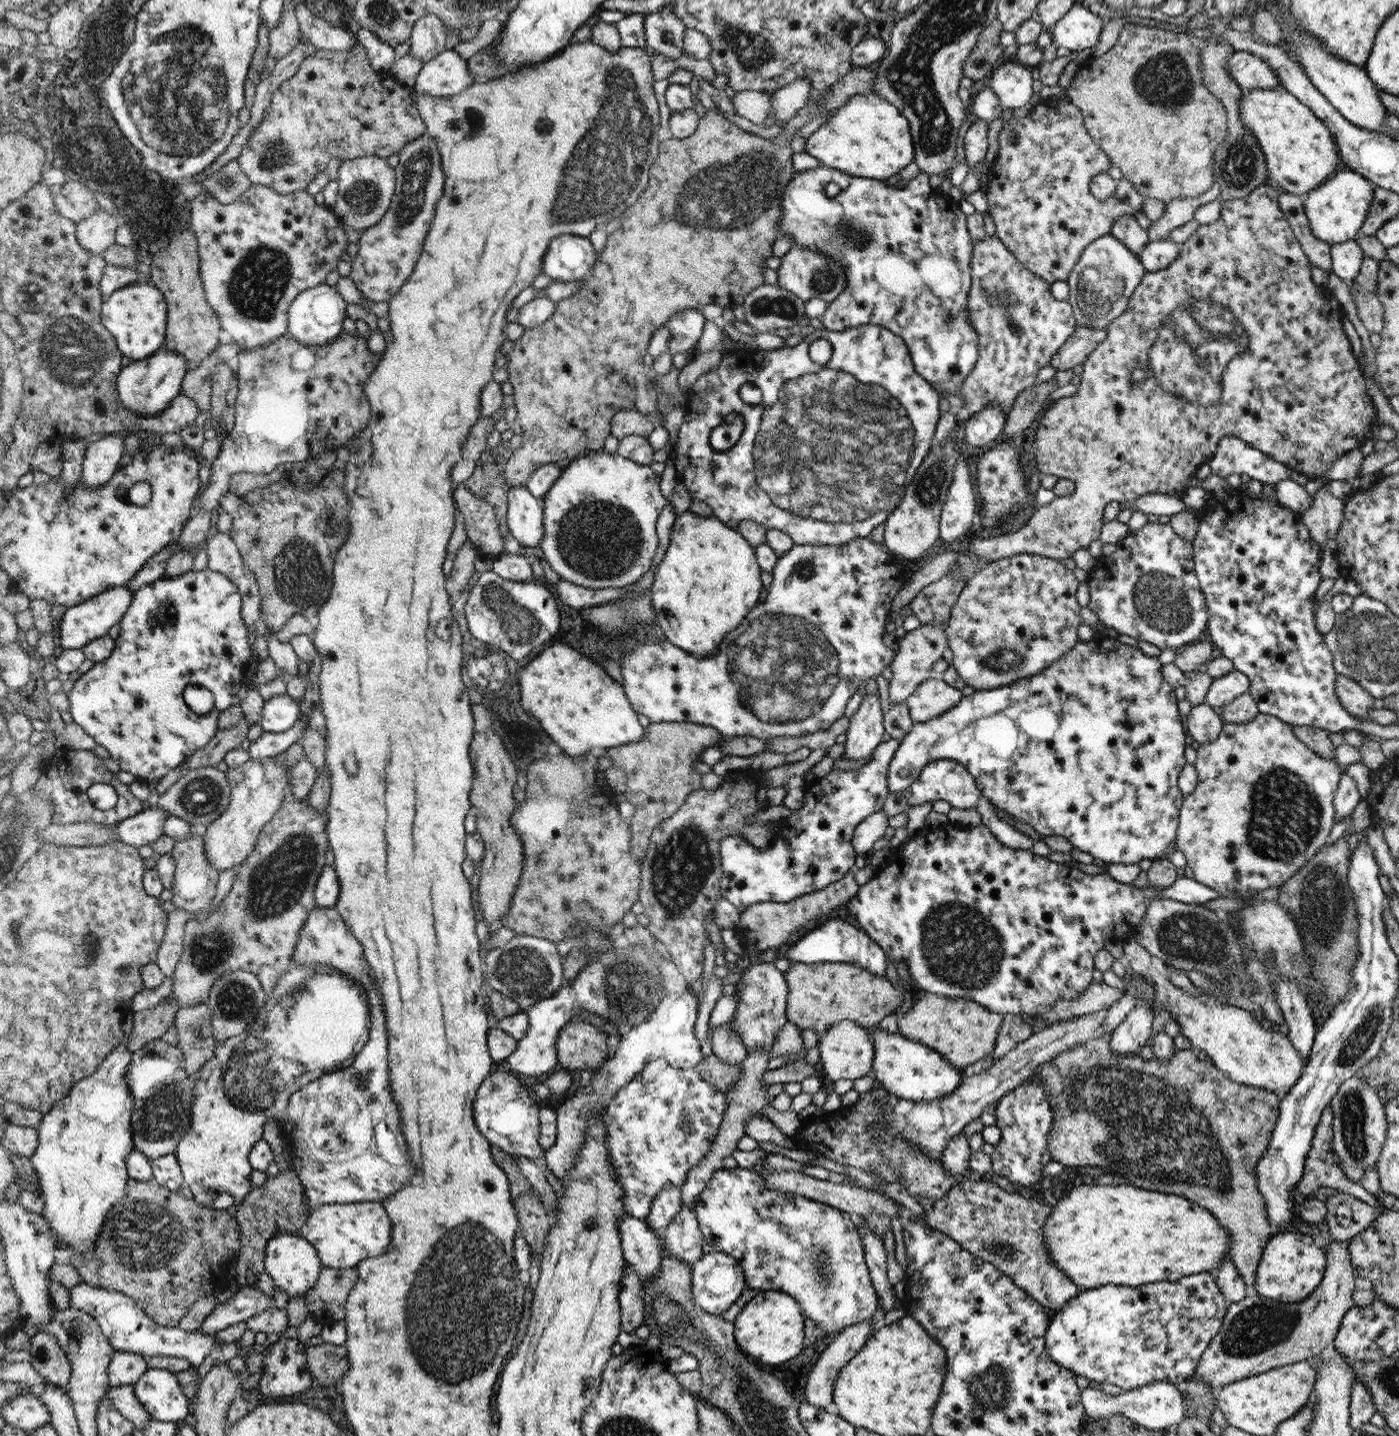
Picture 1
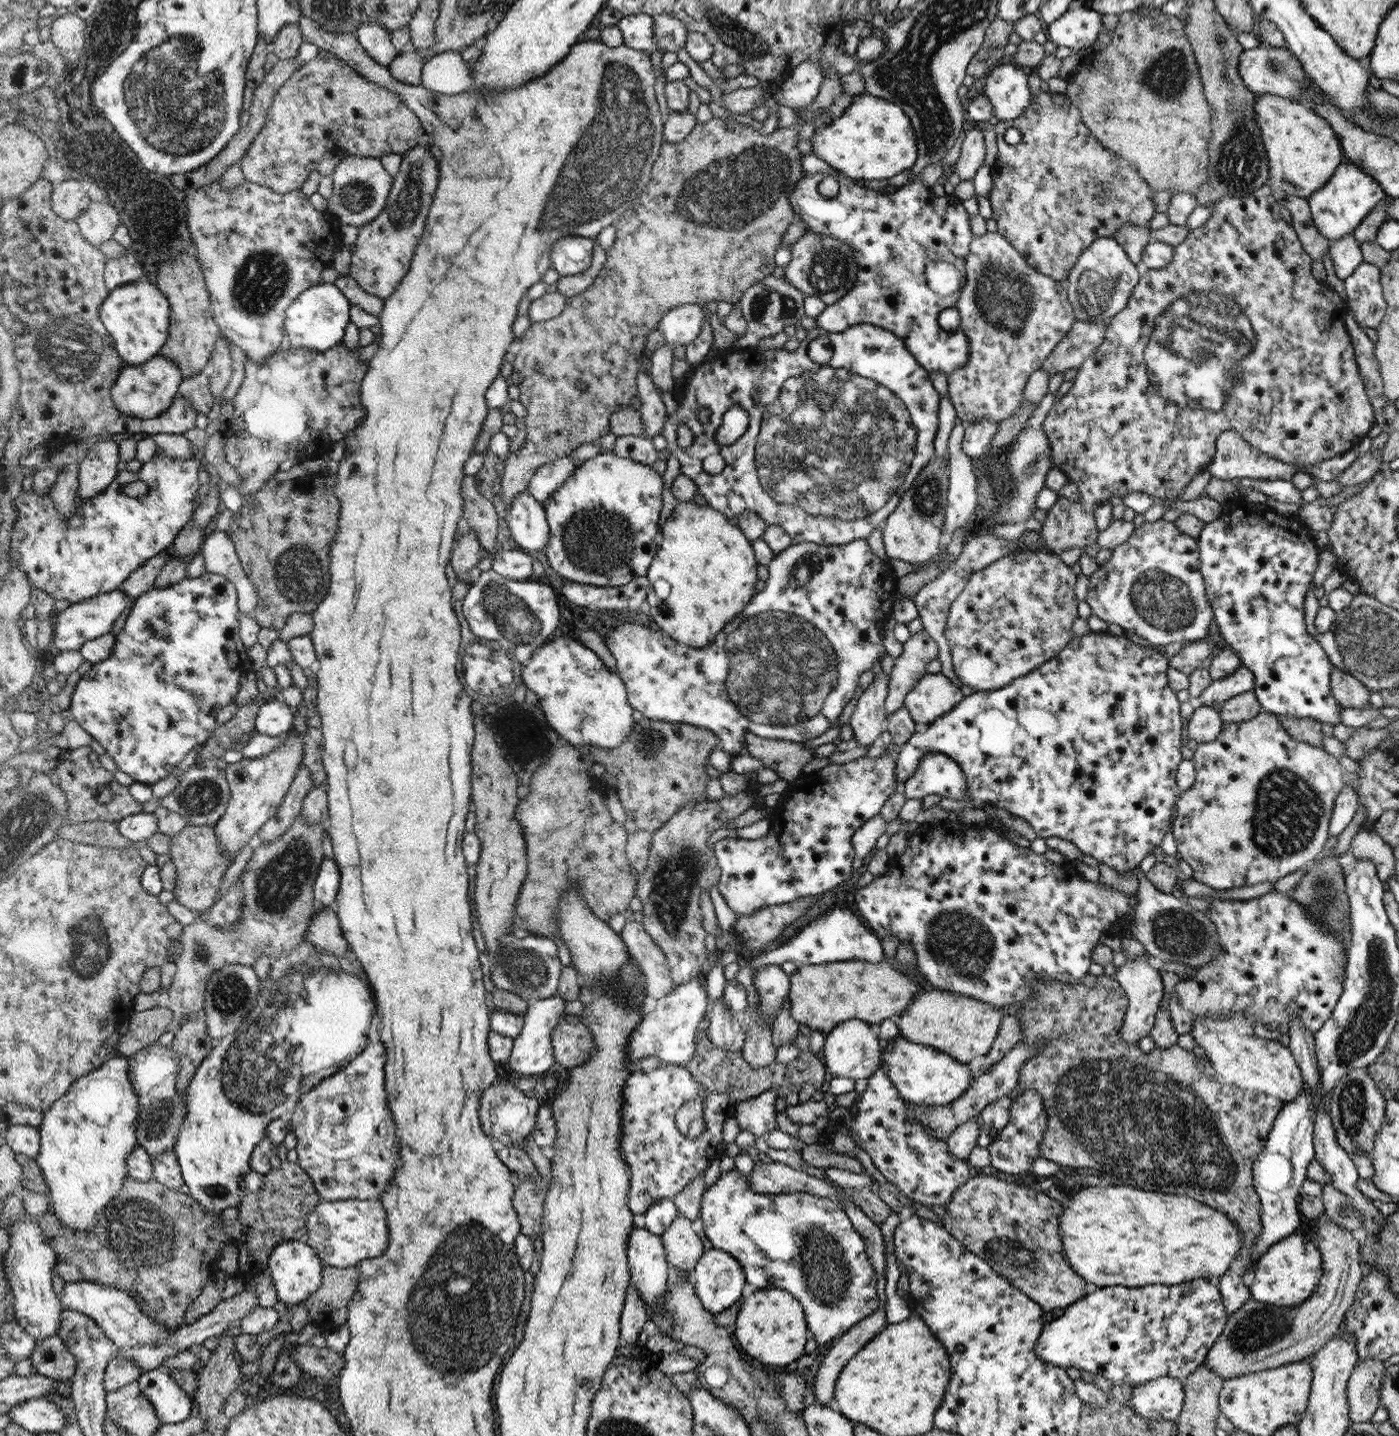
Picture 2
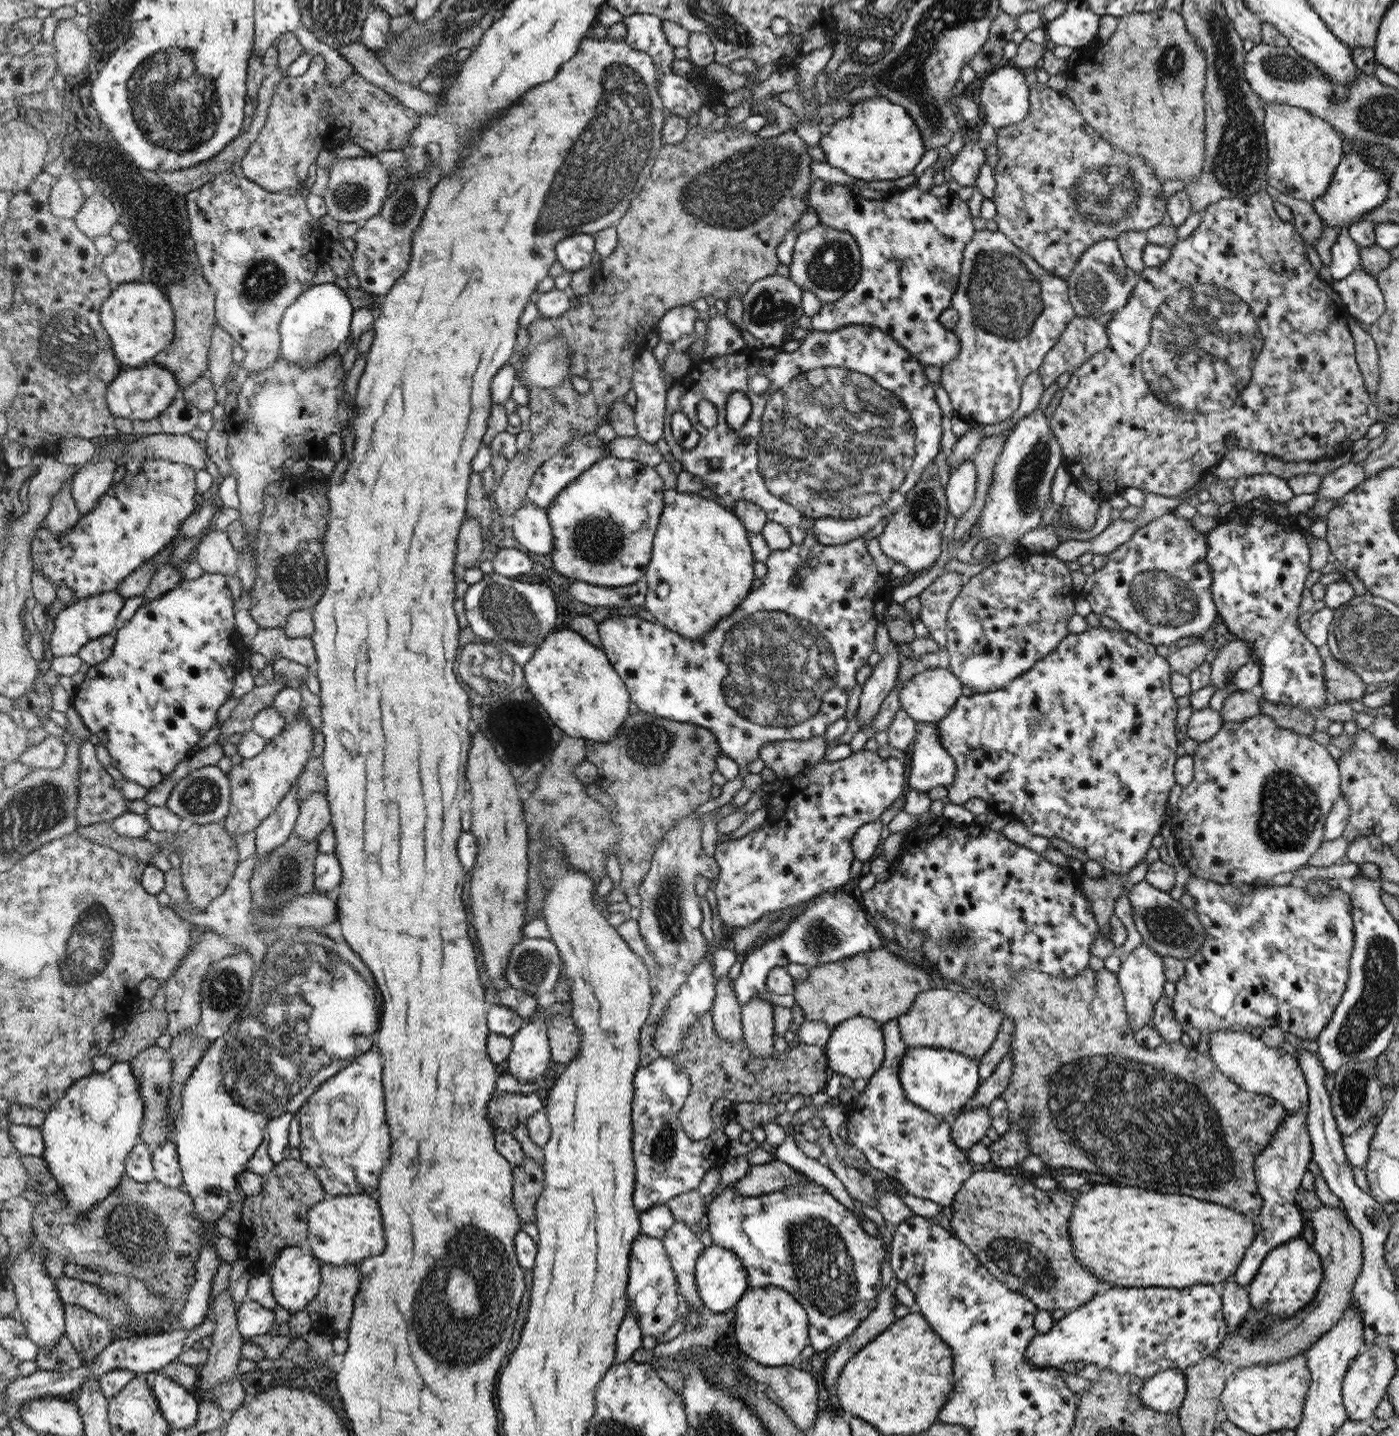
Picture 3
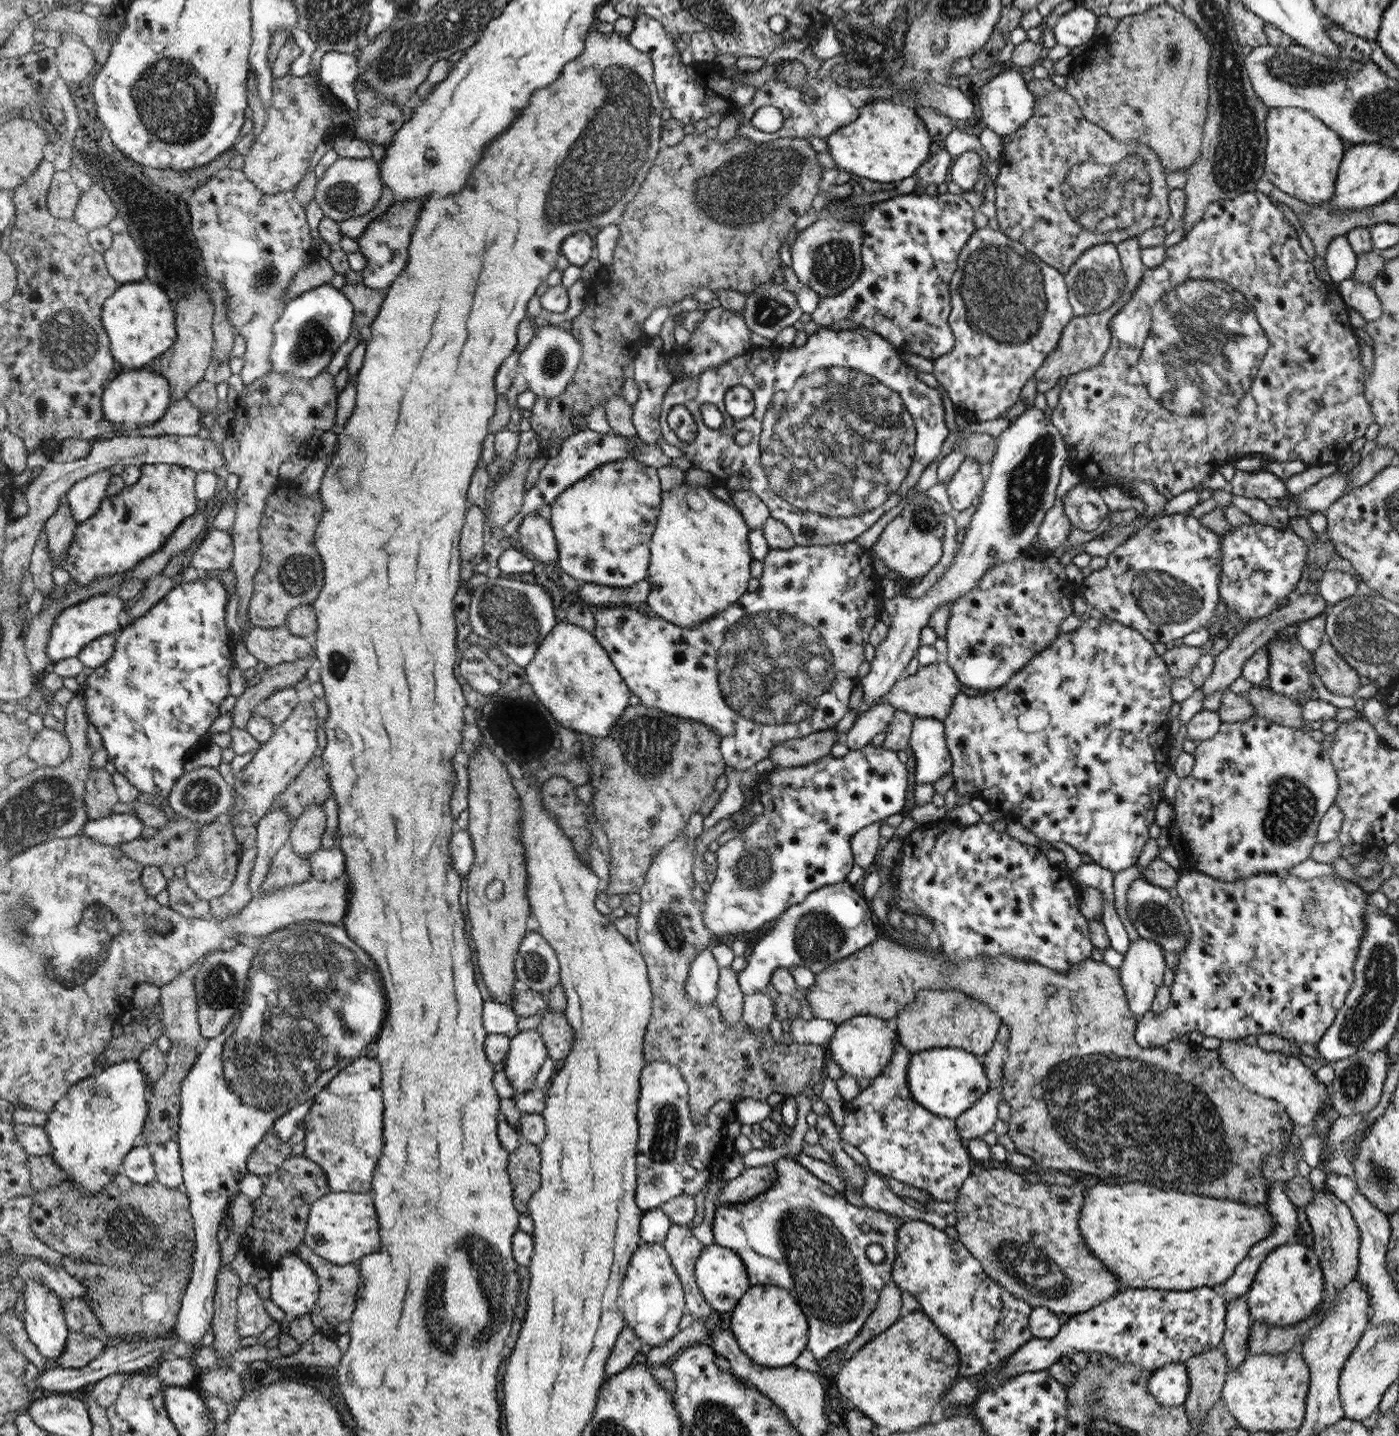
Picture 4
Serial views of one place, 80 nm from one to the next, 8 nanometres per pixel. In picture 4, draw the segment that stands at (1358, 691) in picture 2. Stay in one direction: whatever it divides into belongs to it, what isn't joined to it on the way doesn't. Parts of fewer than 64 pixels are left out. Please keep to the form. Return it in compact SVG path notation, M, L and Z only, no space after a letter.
M1330 642L1314 650L1313 659L1315 672L1330 692L1351 696L1360 688L1360 675L1330 645Z

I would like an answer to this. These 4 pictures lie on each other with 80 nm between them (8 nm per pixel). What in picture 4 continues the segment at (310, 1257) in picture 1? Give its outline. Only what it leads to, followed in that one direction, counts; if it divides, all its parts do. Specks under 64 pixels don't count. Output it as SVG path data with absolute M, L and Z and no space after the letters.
M286 1252L269 1281L272 1302L288 1314L290 1321L314 1310L321 1290L319 1277L302 1258Z

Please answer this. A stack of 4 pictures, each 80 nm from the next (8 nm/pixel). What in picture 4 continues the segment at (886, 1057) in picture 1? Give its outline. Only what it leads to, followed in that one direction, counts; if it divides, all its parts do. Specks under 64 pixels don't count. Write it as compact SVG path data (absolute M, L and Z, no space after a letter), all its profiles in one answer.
M951 1047L916 1052L908 1070L909 1087L914 1099L940 1117L958 1118L990 1088L991 1081L981 1058L964 1049Z

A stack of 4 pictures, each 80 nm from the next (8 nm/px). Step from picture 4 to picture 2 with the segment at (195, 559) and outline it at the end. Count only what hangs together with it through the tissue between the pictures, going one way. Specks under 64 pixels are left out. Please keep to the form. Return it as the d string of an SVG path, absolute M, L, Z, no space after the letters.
M214 531L206 536L199 553L204 557L206 572L219 573L239 589L241 614L254 617L258 593L242 569L234 544L226 532Z

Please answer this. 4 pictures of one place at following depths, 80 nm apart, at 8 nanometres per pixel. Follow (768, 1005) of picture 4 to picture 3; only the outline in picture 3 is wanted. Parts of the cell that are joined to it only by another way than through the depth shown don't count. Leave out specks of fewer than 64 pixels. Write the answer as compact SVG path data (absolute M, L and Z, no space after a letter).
M757 998L741 1006L744 1043L756 1059L768 1059L775 1050L773 1008L767 1000Z

